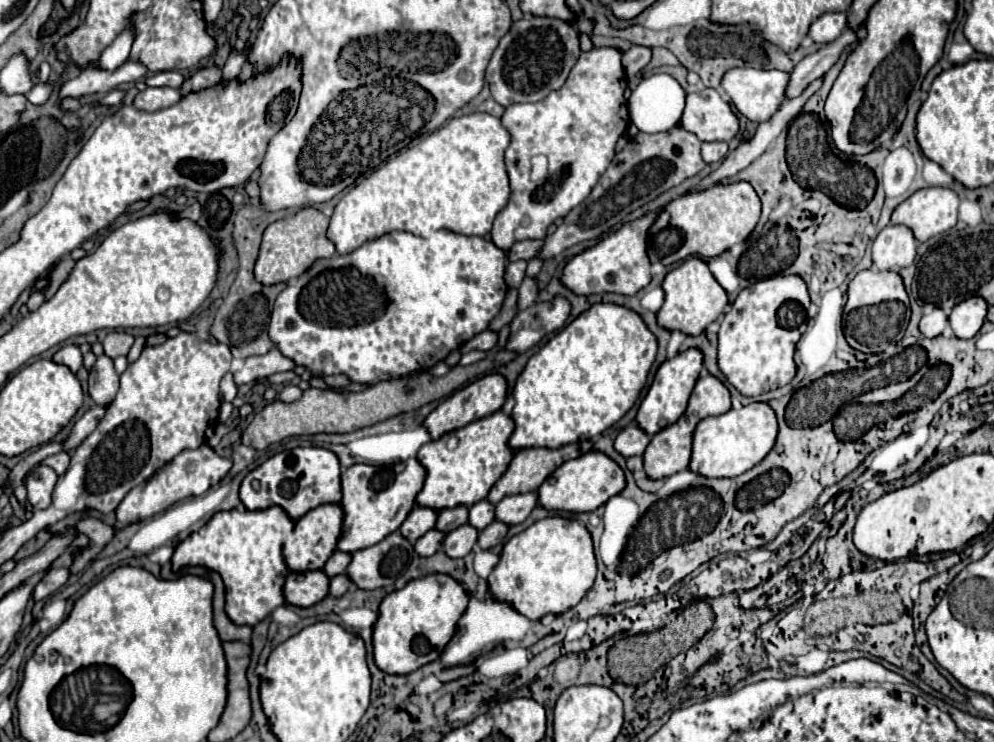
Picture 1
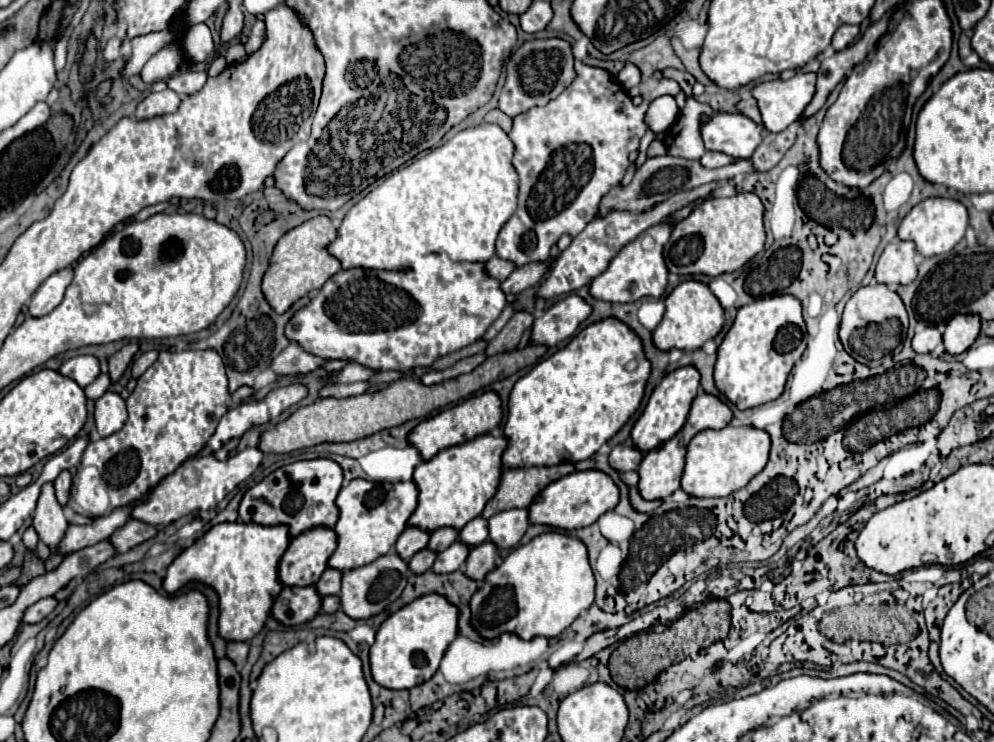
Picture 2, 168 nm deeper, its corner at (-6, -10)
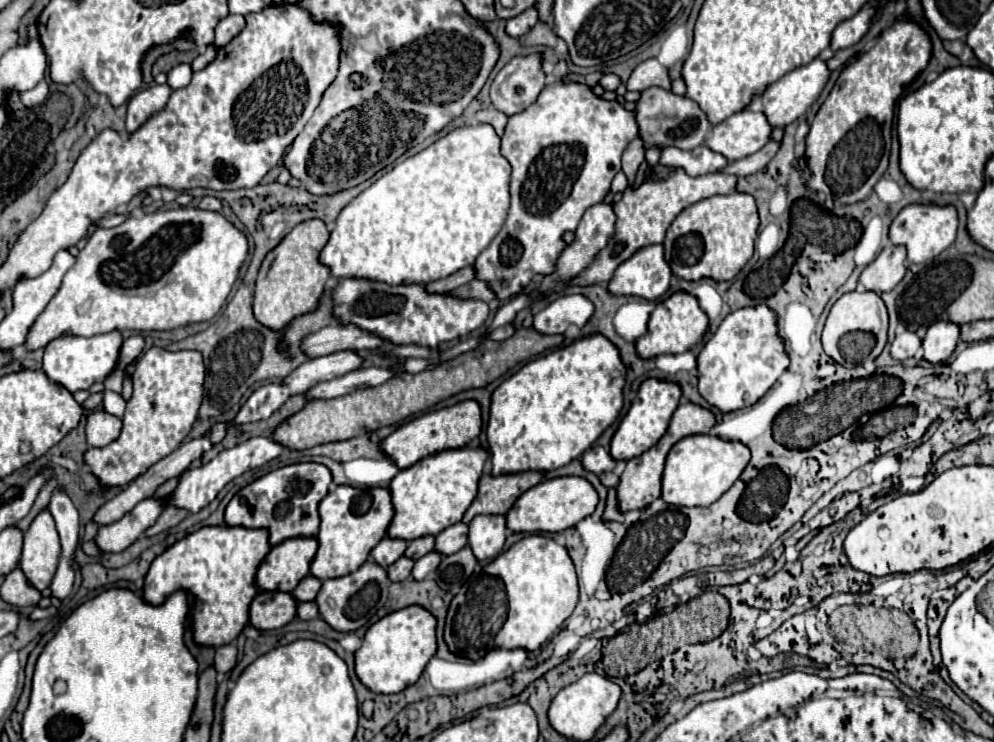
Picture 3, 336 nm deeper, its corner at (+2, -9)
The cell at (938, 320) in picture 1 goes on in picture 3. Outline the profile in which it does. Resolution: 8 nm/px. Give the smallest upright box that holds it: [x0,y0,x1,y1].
[890,331,922,361]

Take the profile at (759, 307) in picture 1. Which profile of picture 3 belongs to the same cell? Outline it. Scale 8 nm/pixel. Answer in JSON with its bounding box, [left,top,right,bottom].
[698,305,788,413]

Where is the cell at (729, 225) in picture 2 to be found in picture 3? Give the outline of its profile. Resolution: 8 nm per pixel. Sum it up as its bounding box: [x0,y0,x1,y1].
[664,193,758,281]

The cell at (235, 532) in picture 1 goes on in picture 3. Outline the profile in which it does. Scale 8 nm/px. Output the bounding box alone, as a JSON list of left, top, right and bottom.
[144,525,270,647]

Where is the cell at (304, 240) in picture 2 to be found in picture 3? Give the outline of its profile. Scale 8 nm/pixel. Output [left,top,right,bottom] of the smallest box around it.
[254,219,330,329]

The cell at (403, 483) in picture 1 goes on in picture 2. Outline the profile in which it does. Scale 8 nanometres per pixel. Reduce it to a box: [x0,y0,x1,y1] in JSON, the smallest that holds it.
[328,480,418,572]

